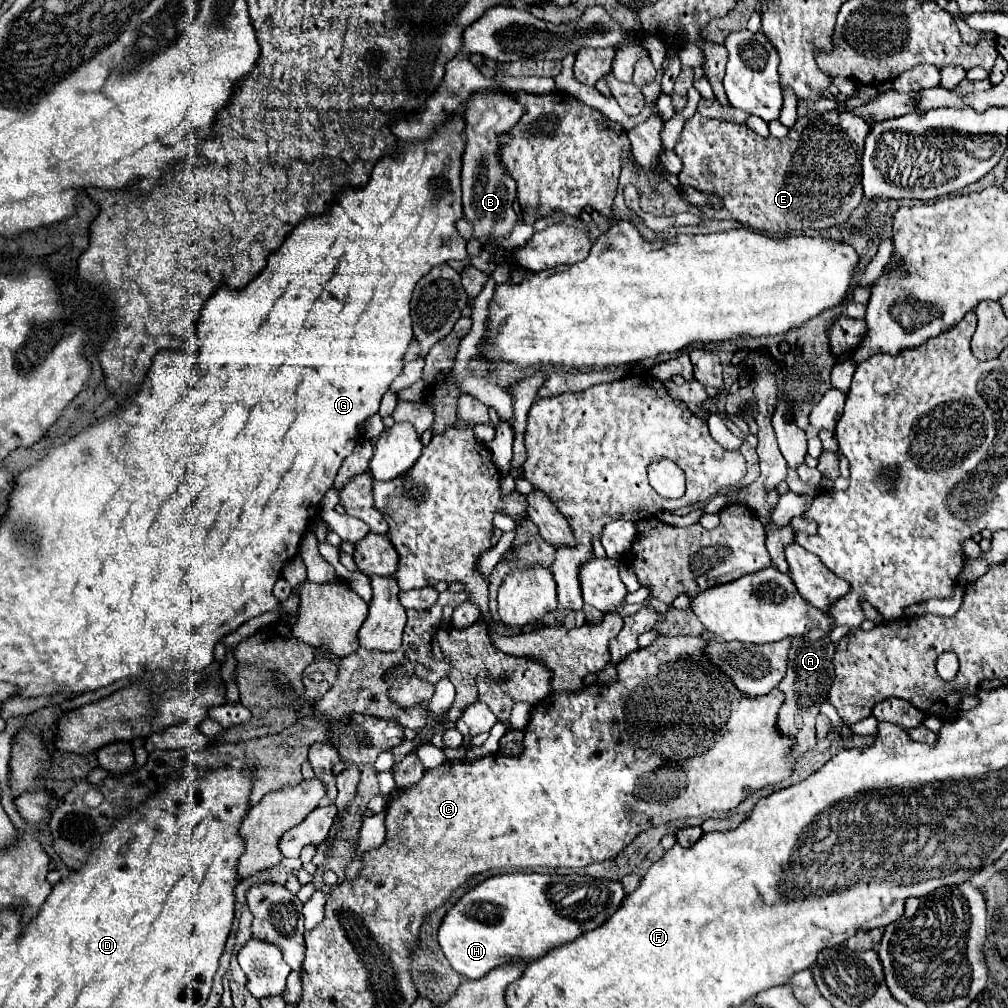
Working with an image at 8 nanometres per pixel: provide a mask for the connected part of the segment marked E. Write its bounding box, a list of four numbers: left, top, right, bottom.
[674,110,870,234]

